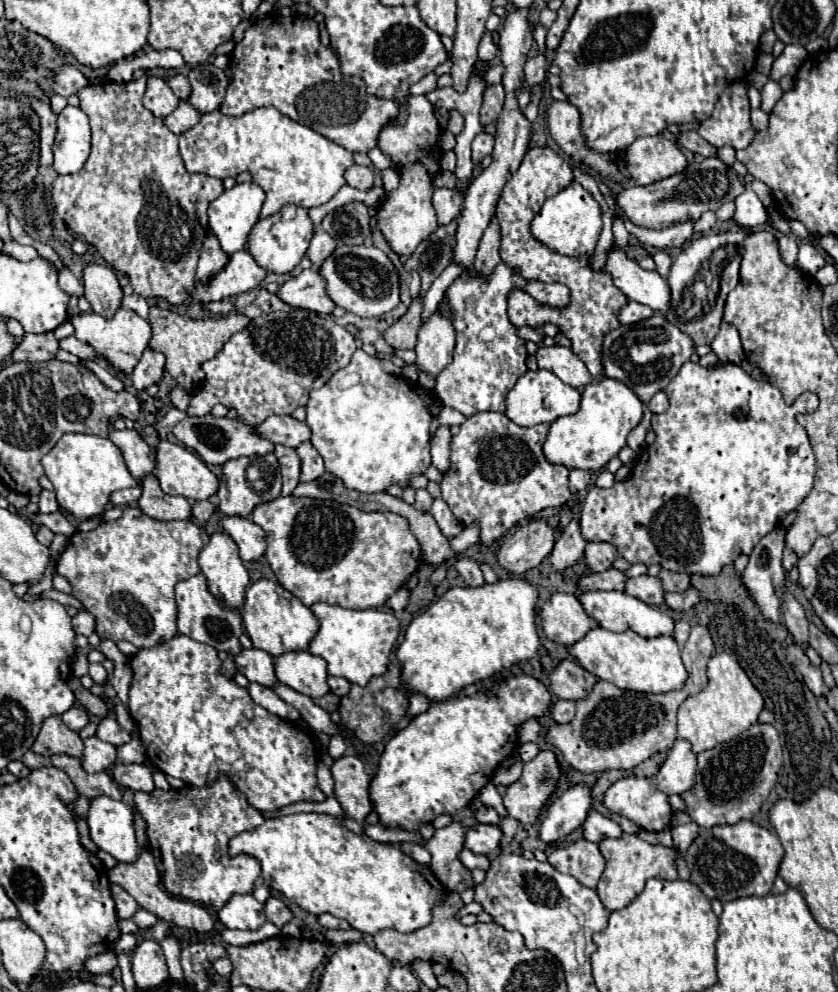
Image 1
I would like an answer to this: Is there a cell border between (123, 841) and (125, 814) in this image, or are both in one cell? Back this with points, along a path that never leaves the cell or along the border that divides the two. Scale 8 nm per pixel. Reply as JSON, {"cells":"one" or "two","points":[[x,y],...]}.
{"cells":"one","points":[[126,840]]}

